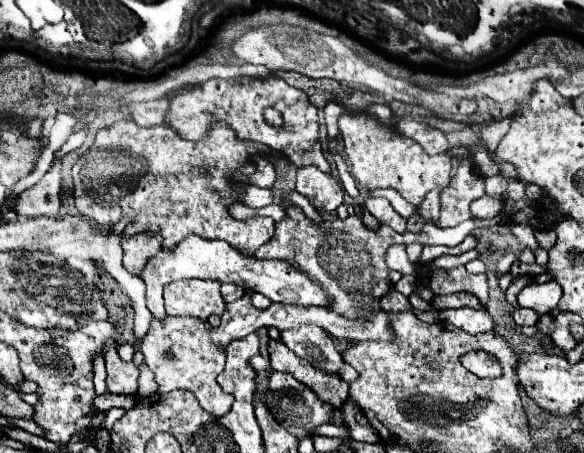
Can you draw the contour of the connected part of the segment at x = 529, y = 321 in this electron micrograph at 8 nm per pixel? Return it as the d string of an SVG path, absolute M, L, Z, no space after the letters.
M518 308L518 310L514 310L512 316L518 326L534 326L538 322L538 314L530 308Z

